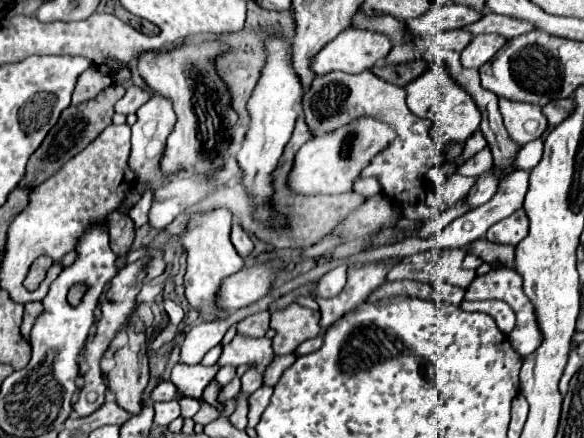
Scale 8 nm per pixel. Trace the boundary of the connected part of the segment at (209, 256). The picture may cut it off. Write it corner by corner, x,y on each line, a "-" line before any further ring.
219,208
219,210
205,212
205,214
195,214
189,224
189,230
179,236
181,244
187,250
185,298
187,298
189,306
195,308
205,322
213,322
217,318
217,314
223,310
217,306
217,294
219,294
221,282
227,276
231,276
243,268
243,260
235,252
229,232
231,232
231,214
229,214
229,210

